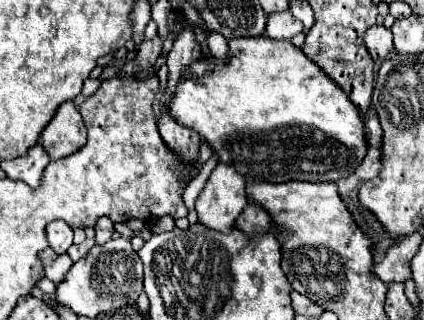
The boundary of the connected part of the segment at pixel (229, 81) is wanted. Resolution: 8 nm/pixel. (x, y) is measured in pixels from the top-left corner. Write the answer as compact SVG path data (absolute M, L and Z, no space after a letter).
M243 37L243 39L231 39L229 41L229 49L231 55L227 61L221 59L199 59L199 63L193 63L189 67L189 71L185 71L183 81L179 83L177 91L175 91L175 99L171 101L171 113L175 115L175 119L181 125L193 127L201 139L205 139L213 151L219 155L219 161L233 165L243 177L251 177L257 181L269 181L269 183L285 183L285 181L339 181L349 177L365 159L367 155L367 133L365 133L365 123L363 123L363 115L361 111L355 107L355 103L349 99L349 95L345 95L345 91L341 87L337 87L337 83L321 71L321 67L317 67L307 55L303 55L303 51L299 47L295 47L291 41L273 41L269 37Z

